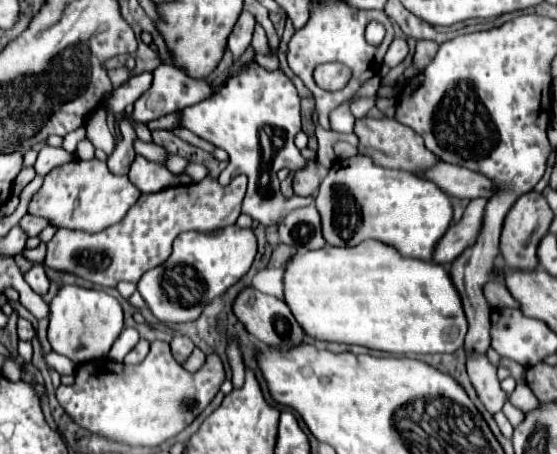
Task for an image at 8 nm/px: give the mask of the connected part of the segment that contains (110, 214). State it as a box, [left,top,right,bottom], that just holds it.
[28,158,140,232]

